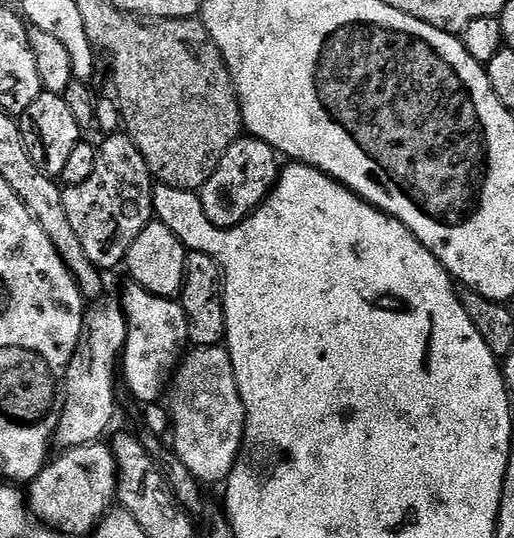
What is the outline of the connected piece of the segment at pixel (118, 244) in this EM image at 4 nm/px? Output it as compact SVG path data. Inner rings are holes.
M110 133L105 138L105 143L100 143L95 168L87 180L78 186L65 186L63 190L63 204L67 208L67 217L71 220L71 229L75 236L79 236L83 244L83 252L87 252L87 260L95 264L102 272L109 272L117 265L124 263L129 256L131 244L143 232L146 224L154 221L153 188L155 179L150 174L139 148L133 143L128 133Z

